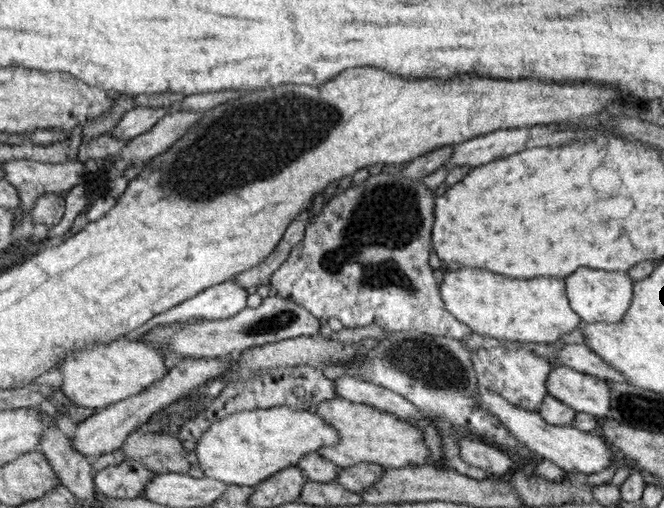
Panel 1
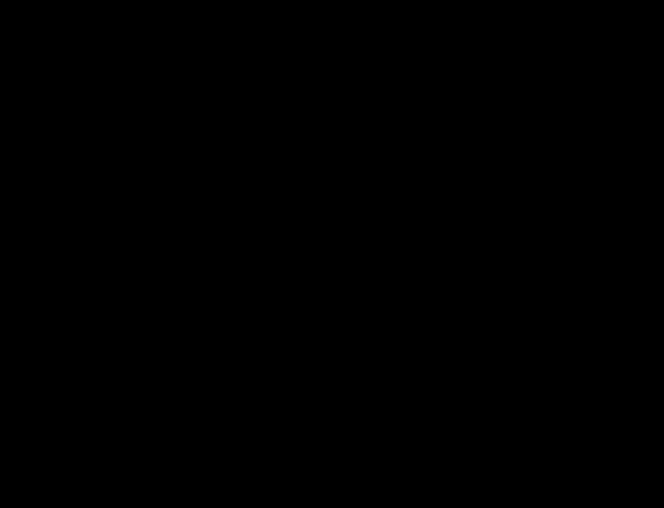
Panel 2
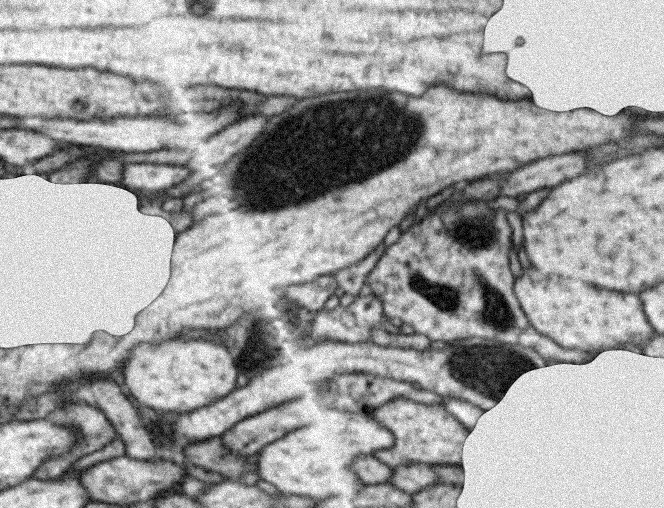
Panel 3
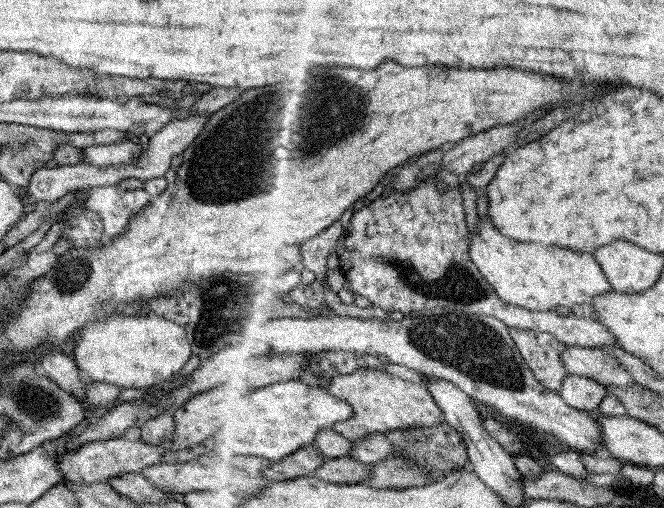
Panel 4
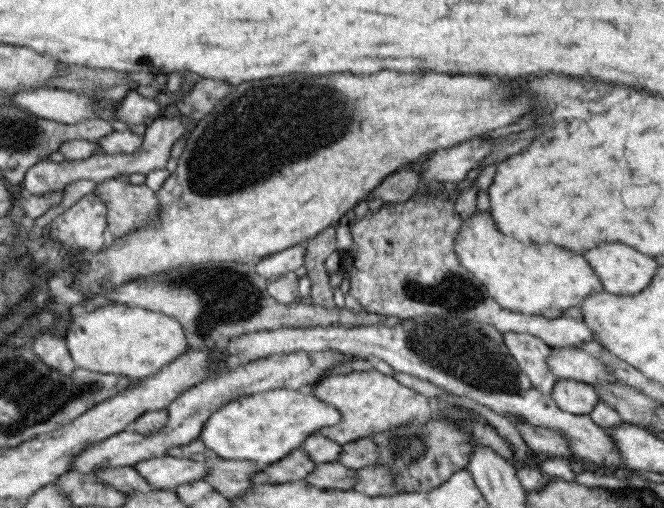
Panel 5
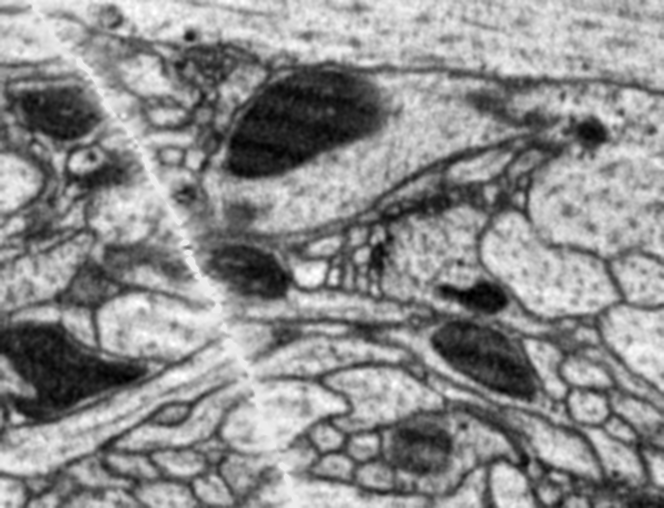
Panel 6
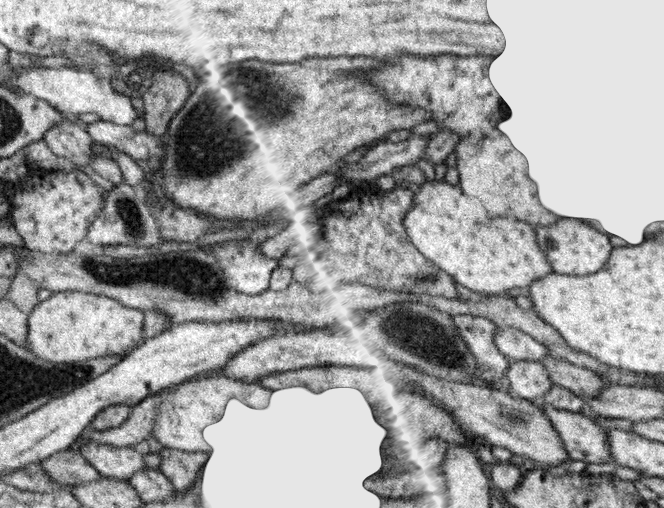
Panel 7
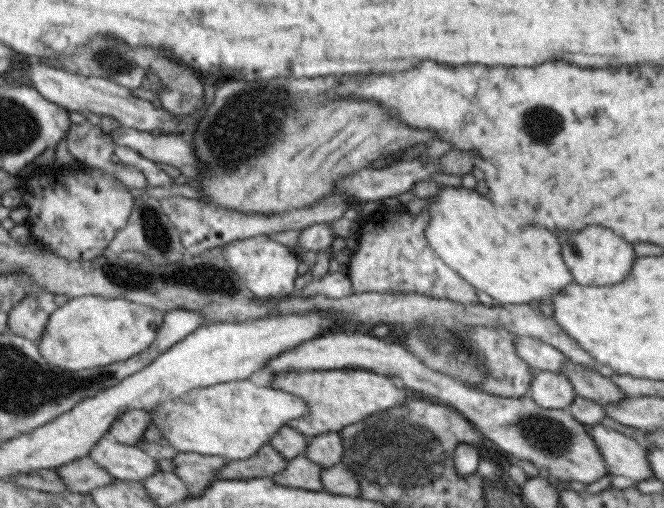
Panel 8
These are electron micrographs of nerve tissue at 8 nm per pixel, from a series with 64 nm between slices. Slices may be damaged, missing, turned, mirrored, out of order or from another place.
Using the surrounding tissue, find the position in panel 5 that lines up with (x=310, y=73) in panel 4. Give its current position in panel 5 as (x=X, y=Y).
(x=314, y=80)

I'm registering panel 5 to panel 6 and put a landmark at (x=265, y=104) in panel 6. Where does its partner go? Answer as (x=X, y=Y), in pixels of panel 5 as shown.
(x=221, y=119)

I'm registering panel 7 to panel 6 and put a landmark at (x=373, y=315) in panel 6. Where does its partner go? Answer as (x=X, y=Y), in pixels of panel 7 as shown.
(x=323, y=316)

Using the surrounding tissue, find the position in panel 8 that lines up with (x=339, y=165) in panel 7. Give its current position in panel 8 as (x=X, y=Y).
(x=369, y=180)

